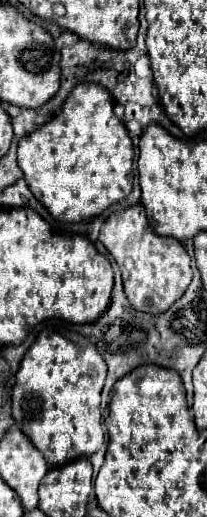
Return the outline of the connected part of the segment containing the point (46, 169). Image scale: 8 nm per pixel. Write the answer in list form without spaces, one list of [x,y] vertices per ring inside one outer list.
[[[77,85],[59,115],[19,141],[19,167],[37,201],[53,219],[77,223],[101,215],[133,189],[133,143],[113,113],[115,101],[105,87]]]

